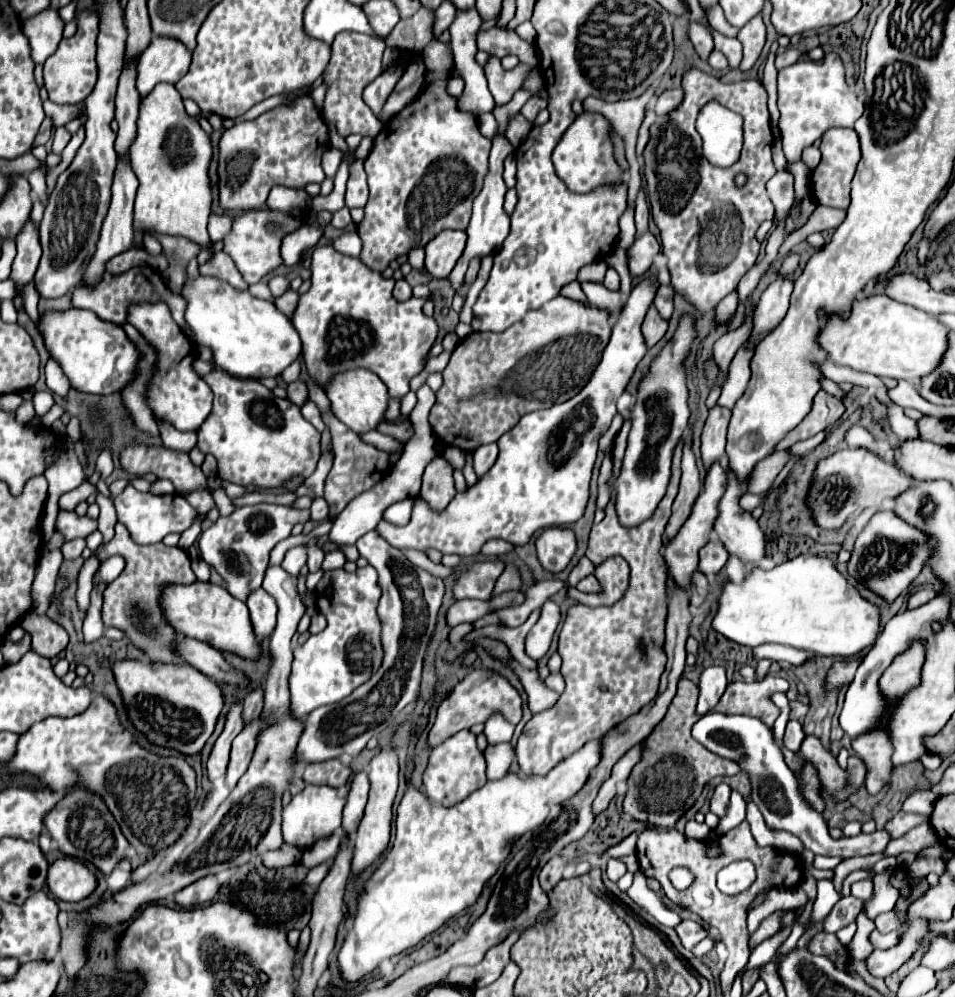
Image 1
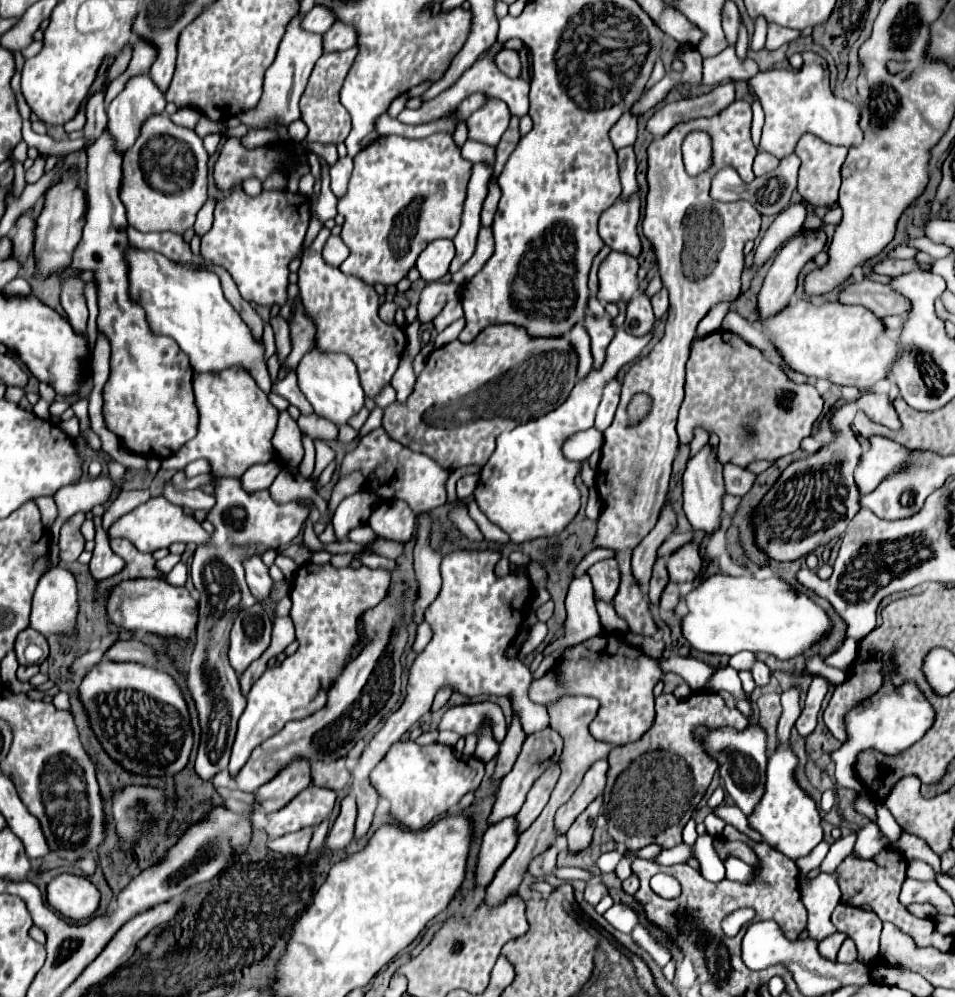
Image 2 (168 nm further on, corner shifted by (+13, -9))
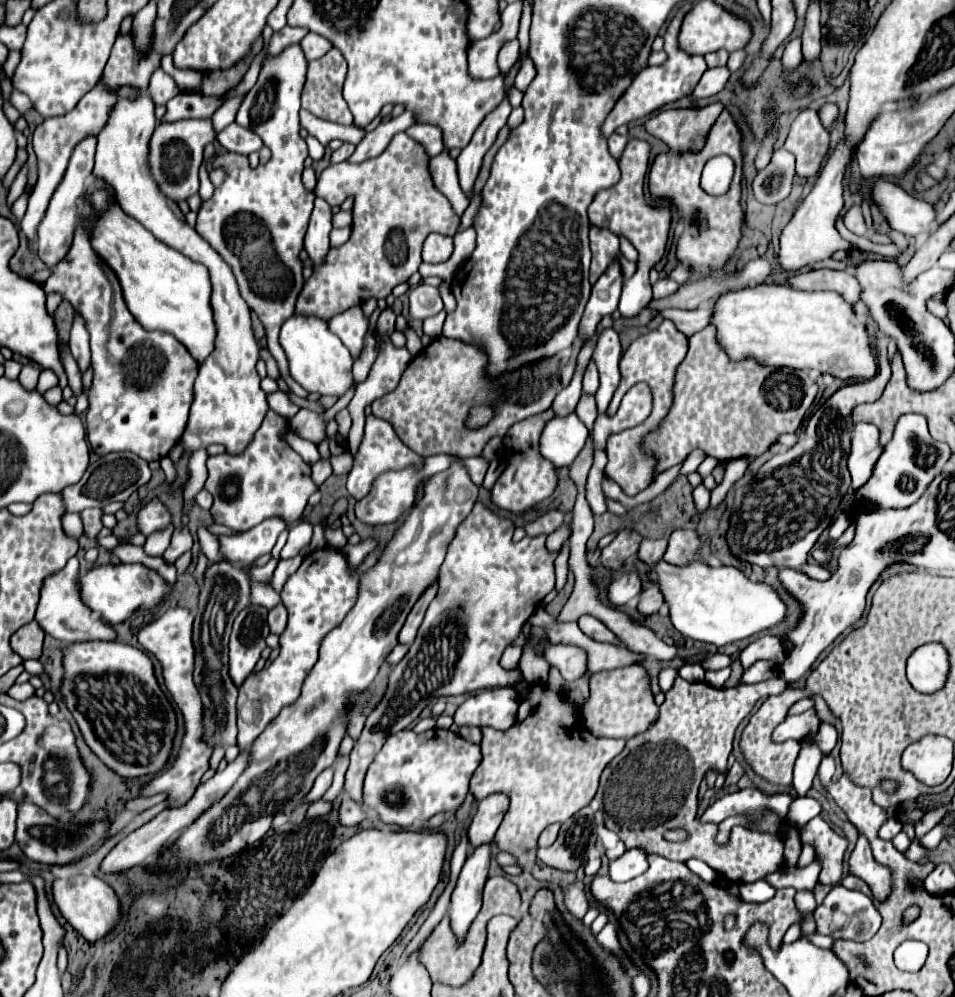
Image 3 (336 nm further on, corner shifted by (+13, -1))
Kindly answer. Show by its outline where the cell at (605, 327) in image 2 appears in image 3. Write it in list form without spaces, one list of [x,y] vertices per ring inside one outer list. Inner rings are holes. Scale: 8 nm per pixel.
[[[590,361],[588,367],[586,367],[586,373],[584,373],[582,393],[586,393],[586,395],[596,395],[598,385],[600,385],[600,381],[598,381],[598,369],[596,369],[596,365]]]

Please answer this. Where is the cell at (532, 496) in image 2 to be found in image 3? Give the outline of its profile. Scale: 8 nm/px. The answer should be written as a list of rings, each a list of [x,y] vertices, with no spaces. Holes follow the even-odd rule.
[[[548,409],[542,415],[534,415],[524,419],[522,423],[516,423],[504,437],[504,459],[508,461],[506,471],[500,475],[492,489],[492,501],[512,513],[522,513],[542,499],[550,497],[552,491],[556,489],[556,473],[554,465],[546,463],[546,459],[540,459],[538,455],[538,439],[542,433],[542,427],[546,421],[550,421],[554,413]]]

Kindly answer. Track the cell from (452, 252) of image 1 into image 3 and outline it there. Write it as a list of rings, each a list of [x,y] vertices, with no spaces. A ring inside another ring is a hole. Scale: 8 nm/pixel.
[[[434,233],[424,241],[422,259],[426,263],[442,263],[452,255],[452,251],[454,251],[452,237],[442,237],[442,235]]]

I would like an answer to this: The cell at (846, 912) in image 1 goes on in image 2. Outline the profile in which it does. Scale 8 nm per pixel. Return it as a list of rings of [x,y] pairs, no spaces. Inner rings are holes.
[[[840,903],[832,913],[832,923],[854,941],[860,963],[872,965],[876,961],[882,921],[874,911],[862,911],[858,906]]]

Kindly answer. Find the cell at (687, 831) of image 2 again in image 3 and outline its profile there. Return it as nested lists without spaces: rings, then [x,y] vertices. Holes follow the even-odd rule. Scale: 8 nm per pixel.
[[[690,859],[690,861],[686,861],[686,865],[702,879],[702,881],[710,881],[710,883],[714,883],[716,881],[716,871],[714,869],[710,869],[704,861],[696,861],[696,859]]]

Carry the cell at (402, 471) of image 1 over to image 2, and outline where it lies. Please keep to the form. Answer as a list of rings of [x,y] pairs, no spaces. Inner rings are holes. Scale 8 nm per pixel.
[[[358,491],[358,493],[346,497],[338,505],[338,509],[332,517],[336,541],[346,541],[348,533],[352,529],[364,525],[372,515],[374,505],[378,505],[378,503],[380,503],[380,497],[374,493],[368,493],[368,491]]]

